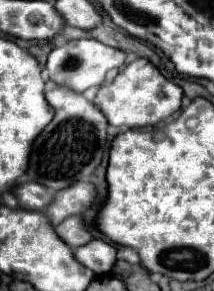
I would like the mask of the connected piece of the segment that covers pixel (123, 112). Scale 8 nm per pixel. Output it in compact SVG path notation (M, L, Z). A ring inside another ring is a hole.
M138 58L124 66L120 74L114 78L114 82L100 86L94 104L104 112L108 118L108 124L112 126L124 126L124 128L142 128L156 124L160 120L166 120L174 112L180 110L182 102L182 88L178 88L174 82L166 80L158 68L154 68L148 60Z

